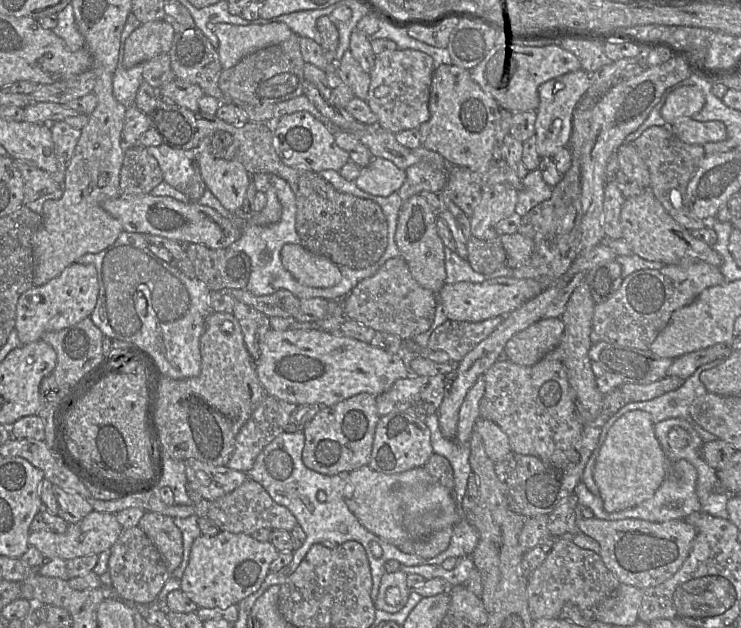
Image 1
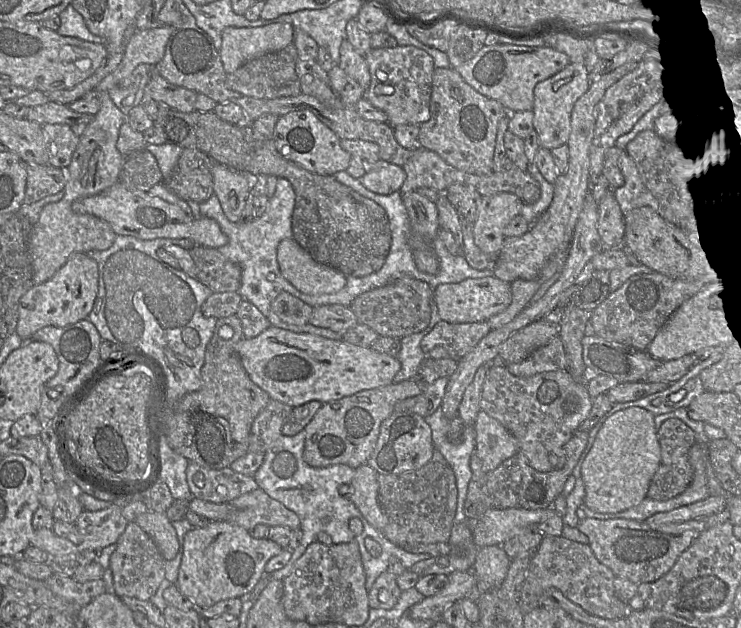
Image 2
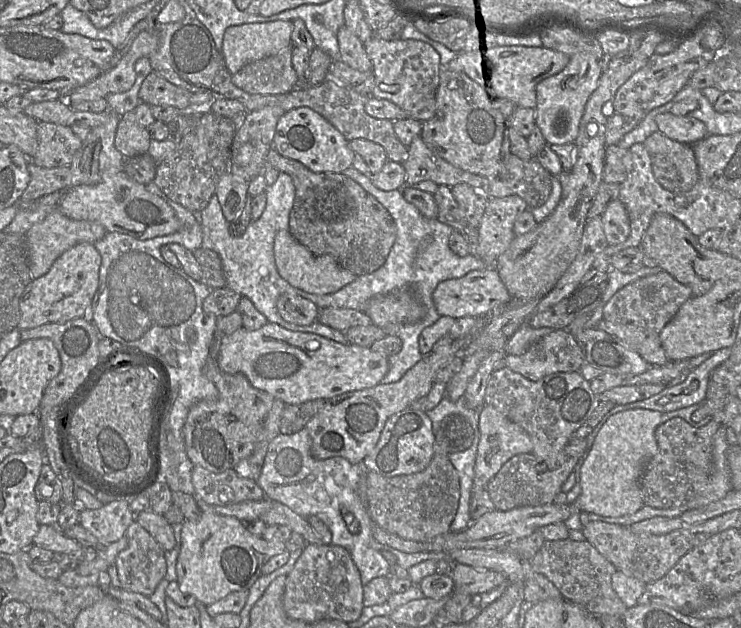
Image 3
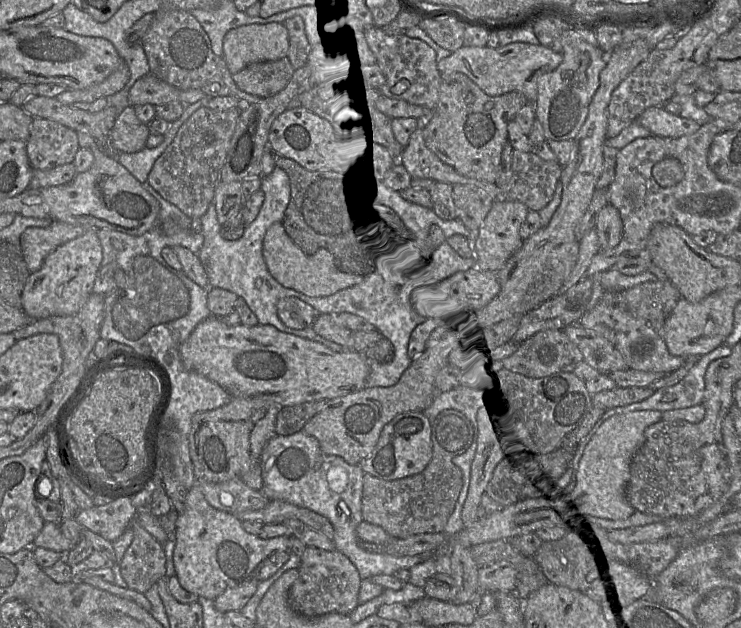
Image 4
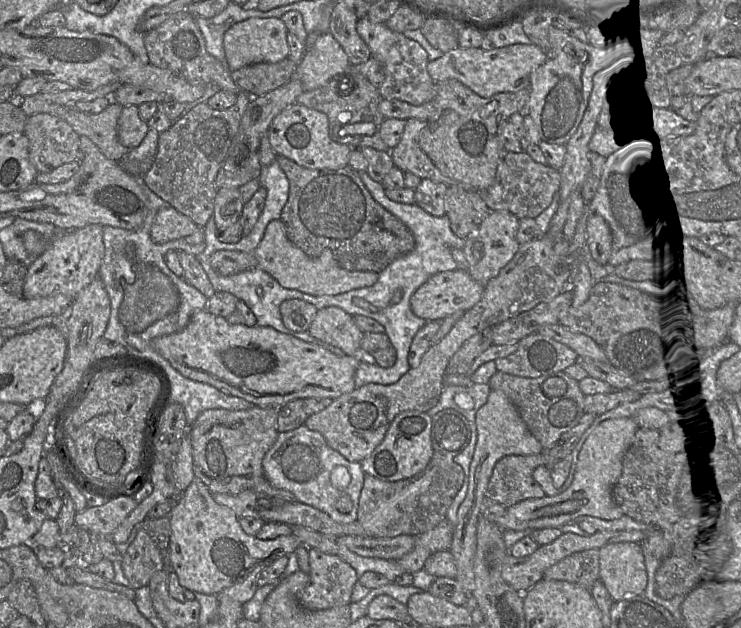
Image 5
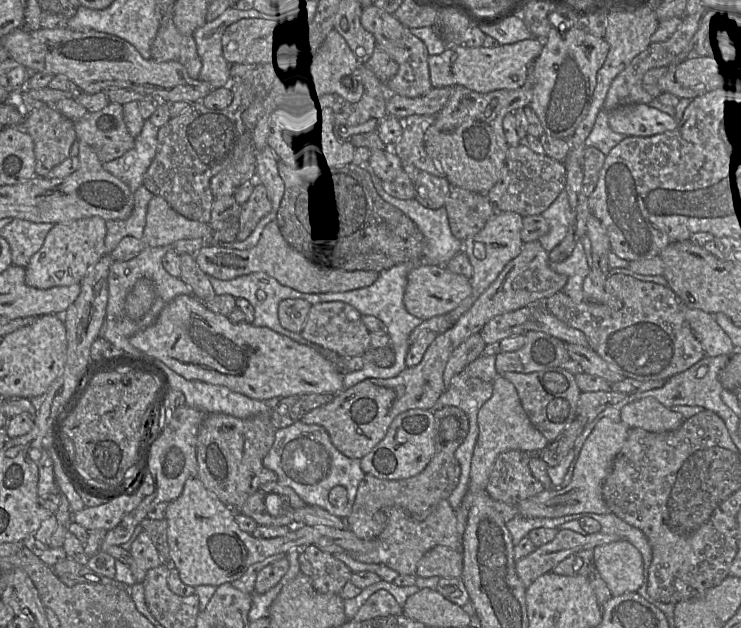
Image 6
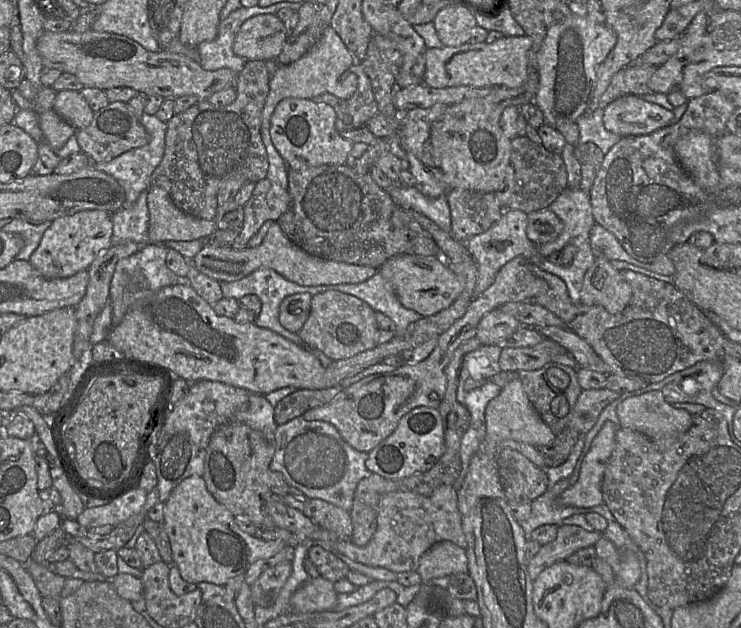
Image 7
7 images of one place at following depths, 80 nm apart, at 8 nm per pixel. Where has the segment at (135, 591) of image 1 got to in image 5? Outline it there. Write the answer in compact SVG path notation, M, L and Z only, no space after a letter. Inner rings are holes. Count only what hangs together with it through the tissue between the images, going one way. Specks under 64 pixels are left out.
M140 529L128 546L121 561L122 571L129 587L138 589L148 586L151 576L164 569L161 552L149 534Z

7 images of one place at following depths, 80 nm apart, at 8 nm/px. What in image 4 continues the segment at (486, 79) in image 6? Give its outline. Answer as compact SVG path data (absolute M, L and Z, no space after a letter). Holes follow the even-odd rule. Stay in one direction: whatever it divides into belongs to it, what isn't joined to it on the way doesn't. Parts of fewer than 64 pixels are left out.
M515 42L496 48L465 47L452 52L436 64L440 74L462 73L486 95L496 97L511 91L522 93L530 104L537 100L537 82L546 73L554 71L563 61L561 53L540 44Z

